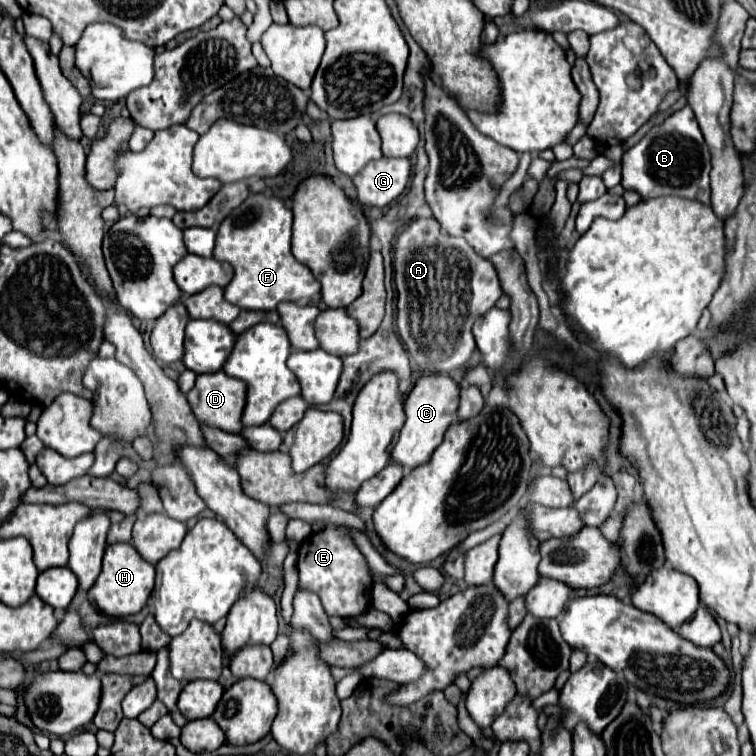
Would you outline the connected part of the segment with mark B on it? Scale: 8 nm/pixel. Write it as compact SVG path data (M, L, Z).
M684 107L676 113L672 113L662 125L654 127L652 131L646 133L646 137L630 147L624 153L622 159L622 187L626 191L636 191L642 199L656 199L656 197L684 197L684 199L694 199L704 205L710 205L710 149L706 147L706 141L702 137L702 131L698 127L698 121L692 113L690 107Z

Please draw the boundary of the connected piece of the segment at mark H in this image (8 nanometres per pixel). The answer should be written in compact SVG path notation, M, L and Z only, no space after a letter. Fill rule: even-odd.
M114 543L106 547L104 553L104 563L102 563L102 573L98 577L98 581L92 585L88 599L92 605L98 605L98 611L110 615L110 617L124 617L124 615L134 615L138 613L152 589L154 589L154 565L144 561L140 557L140 553L134 549L134 545L130 543Z

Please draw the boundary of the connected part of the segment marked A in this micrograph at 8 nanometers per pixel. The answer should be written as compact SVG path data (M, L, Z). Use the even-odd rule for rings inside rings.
M414 219L404 227L394 243L394 281L398 289L398 333L406 345L412 359L420 365L426 375L452 373L462 369L472 353L476 351L476 341L472 337L472 325L478 317L488 313L502 295L502 285L496 267L474 253L466 241L448 237L442 233L438 221Z

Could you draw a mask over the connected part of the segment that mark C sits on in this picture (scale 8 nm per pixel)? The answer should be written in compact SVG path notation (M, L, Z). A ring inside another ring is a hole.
M422 377L404 399L406 423L400 431L400 439L392 449L392 461L404 469L416 469L430 461L434 449L442 443L446 429L454 423L458 409L460 389L450 377Z

